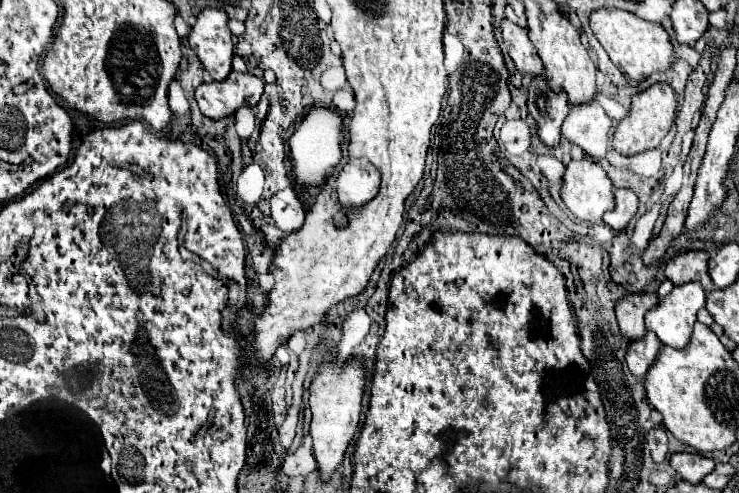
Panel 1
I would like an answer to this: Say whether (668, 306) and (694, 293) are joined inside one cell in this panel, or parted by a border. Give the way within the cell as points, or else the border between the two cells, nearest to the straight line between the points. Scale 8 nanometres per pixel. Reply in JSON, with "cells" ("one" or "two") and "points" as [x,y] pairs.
{"cells":"one","points":[[669,307]]}

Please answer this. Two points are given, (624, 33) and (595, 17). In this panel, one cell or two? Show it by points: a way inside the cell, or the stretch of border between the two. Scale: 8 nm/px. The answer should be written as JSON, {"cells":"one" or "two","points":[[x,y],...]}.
{"cells":"one","points":[[623,32]]}

